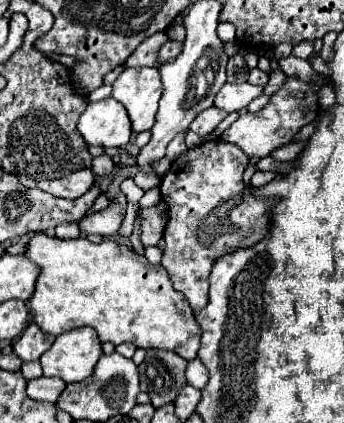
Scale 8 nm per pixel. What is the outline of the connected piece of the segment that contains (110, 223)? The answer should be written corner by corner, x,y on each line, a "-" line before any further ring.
120,193
114,201
114,205
108,205
108,209
102,209
98,213
86,215
78,225
88,235
100,235
100,237
114,237
120,229
120,223
124,219
126,209
126,195

